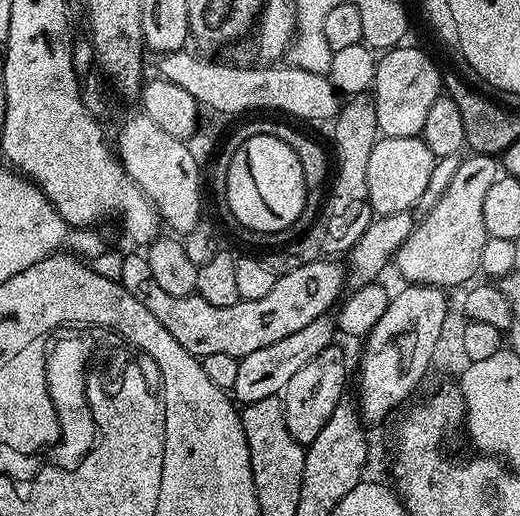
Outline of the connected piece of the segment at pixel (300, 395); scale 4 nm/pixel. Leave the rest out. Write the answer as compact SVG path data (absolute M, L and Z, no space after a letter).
M330 346L318 354L284 388L282 399L284 401L284 417L286 418L286 428L298 443L307 445L318 438L318 433L326 422L330 422L330 414L334 414L334 406L345 395L344 379L348 376L348 364L344 361L344 352L337 346Z

